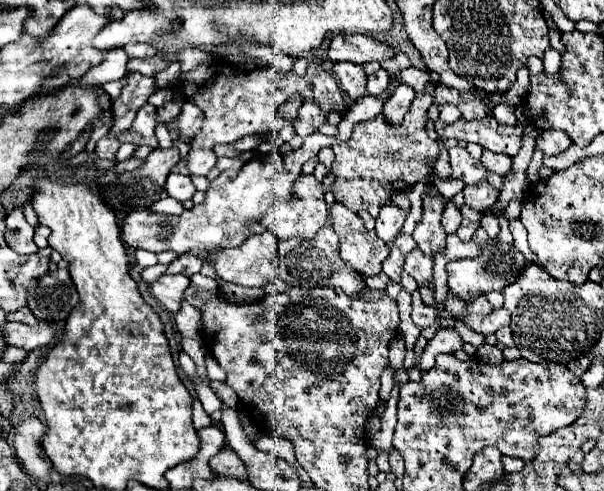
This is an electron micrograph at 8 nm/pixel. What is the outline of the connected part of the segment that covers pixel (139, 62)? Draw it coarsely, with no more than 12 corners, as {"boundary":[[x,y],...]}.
{"boundary":[[162,55],[128,59],[128,71],[154,75],[170,61]]}

